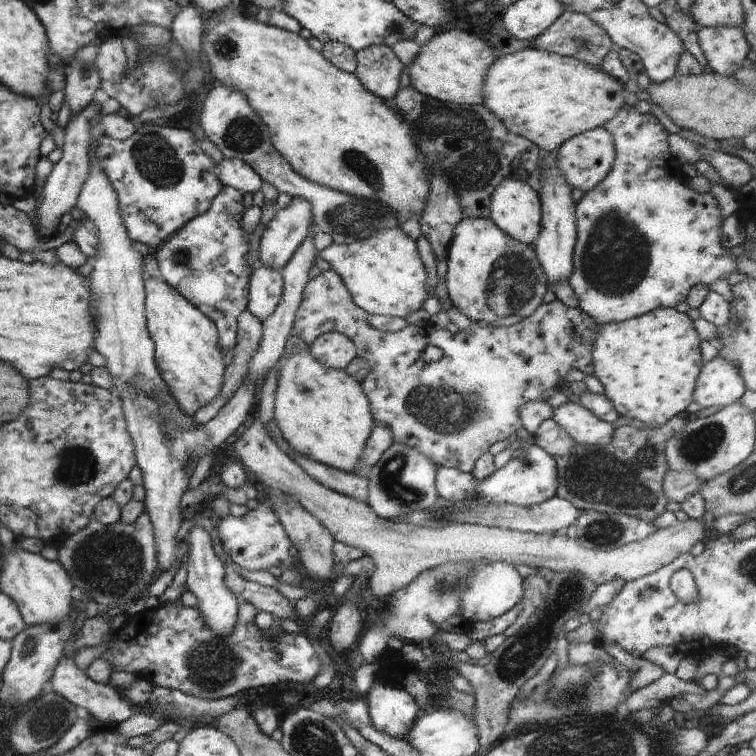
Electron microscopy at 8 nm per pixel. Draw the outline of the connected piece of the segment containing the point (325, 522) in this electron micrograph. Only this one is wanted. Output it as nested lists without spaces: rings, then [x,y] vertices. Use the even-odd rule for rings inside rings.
[[[256,418],[254,422],[232,444],[236,462],[241,462],[255,482],[262,482],[270,493],[284,493],[294,497],[332,536],[352,548],[364,550],[374,562],[374,572],[369,577],[370,594],[382,601],[398,590],[404,590],[425,570],[448,562],[508,562],[525,564],[533,568],[548,568],[557,572],[573,572],[589,580],[594,586],[622,578],[633,581],[656,572],[670,564],[677,556],[690,553],[694,544],[704,540],[706,524],[698,518],[676,520],[674,524],[658,529],[642,540],[632,542],[609,551],[590,550],[558,532],[536,534],[522,530],[508,530],[496,526],[482,526],[474,523],[445,523],[443,526],[421,527],[405,522],[386,524],[367,504],[344,496],[335,490],[316,482],[302,467],[286,456],[272,437],[266,432],[265,424]]]

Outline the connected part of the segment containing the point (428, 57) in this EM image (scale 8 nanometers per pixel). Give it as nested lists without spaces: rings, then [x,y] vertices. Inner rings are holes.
[[[456,30],[436,33],[436,36],[420,47],[420,51],[412,64],[408,65],[410,86],[420,94],[446,103],[457,105],[482,105],[482,86],[488,68],[498,60],[495,49],[487,40],[476,35]]]

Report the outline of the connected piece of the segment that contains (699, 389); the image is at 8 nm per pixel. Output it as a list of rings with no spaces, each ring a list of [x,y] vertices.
[[[715,356],[703,364],[694,387],[694,402],[702,408],[728,406],[735,403],[746,392],[746,384],[736,366],[724,358]]]

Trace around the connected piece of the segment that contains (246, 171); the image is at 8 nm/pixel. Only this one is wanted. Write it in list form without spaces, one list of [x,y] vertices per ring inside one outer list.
[[[223,158],[217,164],[218,178],[225,186],[240,190],[244,195],[260,195],[263,180],[255,170],[240,158]]]

